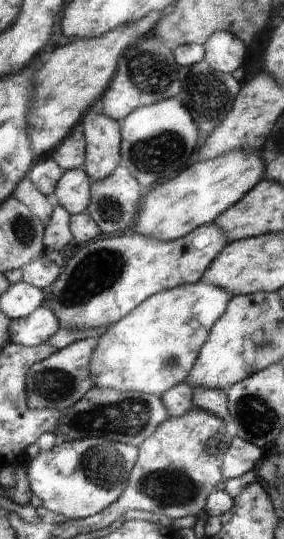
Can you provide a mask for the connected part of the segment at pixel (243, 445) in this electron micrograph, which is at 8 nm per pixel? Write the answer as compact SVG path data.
M235 437L222 459L223 481L238 478L247 472L256 470L257 464L264 457L262 450L255 444Z

